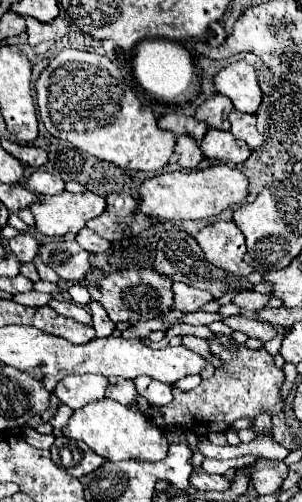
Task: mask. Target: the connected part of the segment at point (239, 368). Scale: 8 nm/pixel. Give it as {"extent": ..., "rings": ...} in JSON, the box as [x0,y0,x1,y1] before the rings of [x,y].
{"extent":[152,335,285,435],"rings":[[[216,335],[208,343],[210,351],[224,359],[224,365],[216,369],[212,379],[202,381],[196,389],[186,393],[174,389],[174,403],[170,407],[152,407],[152,423],[156,427],[182,427],[196,435],[208,435],[212,431],[226,431],[236,419],[252,419],[260,413],[276,415],[284,409],[280,389],[285,374],[276,367],[272,355],[264,349],[250,351],[245,345],[232,347],[232,339],[226,335]]]}

